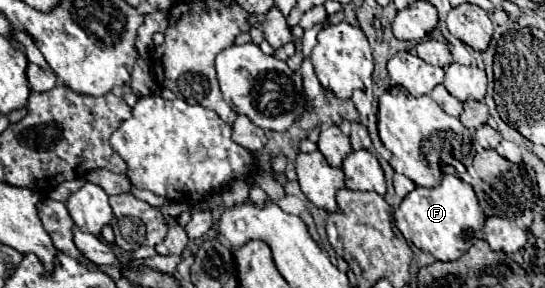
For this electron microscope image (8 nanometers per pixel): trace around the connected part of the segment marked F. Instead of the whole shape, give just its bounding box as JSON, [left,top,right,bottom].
[393,175,486,261]

